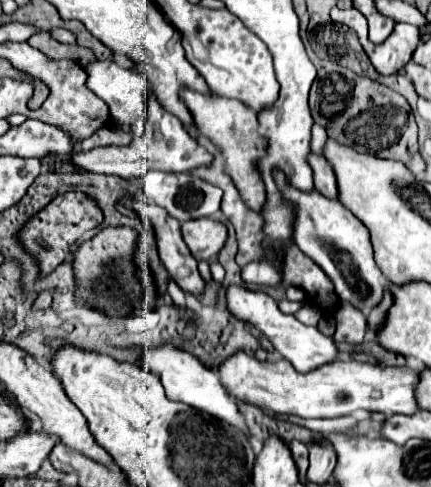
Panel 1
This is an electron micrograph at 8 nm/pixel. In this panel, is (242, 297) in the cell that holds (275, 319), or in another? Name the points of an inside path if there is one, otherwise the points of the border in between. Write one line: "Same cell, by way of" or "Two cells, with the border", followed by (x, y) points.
Same cell, by way of (243, 306)

